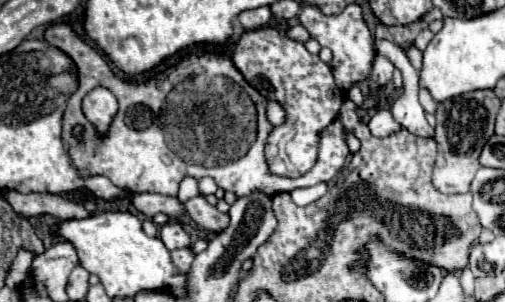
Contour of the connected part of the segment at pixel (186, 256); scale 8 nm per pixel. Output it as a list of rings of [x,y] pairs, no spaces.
[[[188,246],[188,248],[182,248],[182,250],[174,250],[174,252],[172,252],[172,260],[174,260],[174,264],[178,266],[180,272],[186,272],[186,270],[192,266],[194,252],[192,252],[190,246]]]

